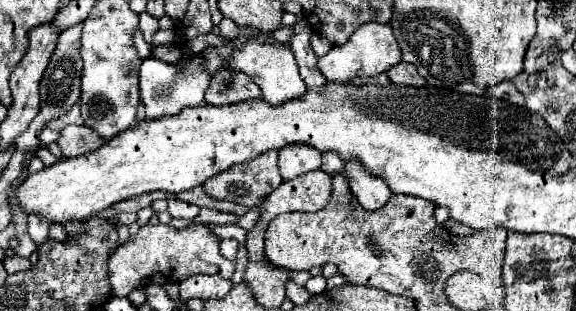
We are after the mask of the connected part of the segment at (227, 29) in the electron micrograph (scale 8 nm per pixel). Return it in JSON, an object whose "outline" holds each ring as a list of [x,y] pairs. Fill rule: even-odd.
{"outline":[[[223,18],[223,20],[221,20],[219,30],[221,30],[221,36],[225,36],[227,40],[237,38],[237,34],[239,34],[239,26],[237,26],[233,20],[229,20],[229,18]]]}

